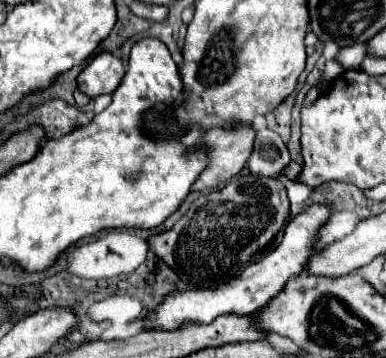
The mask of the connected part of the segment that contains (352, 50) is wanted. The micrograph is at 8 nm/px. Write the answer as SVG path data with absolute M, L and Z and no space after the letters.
M354 43L352 47L340 49L336 59L344 65L344 69L358 69L368 53L368 43Z

